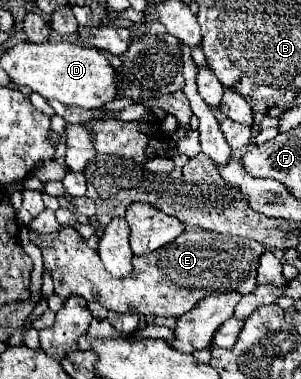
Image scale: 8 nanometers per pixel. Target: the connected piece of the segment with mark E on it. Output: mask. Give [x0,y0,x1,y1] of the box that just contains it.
[30,226,266,318]

